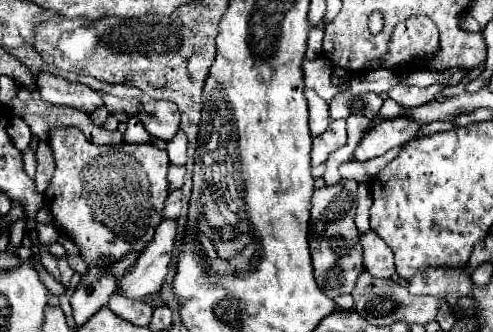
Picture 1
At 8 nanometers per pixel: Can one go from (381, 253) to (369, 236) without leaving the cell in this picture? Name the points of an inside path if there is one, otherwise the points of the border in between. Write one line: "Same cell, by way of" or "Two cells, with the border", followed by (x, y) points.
Same cell, by way of (373, 245)

